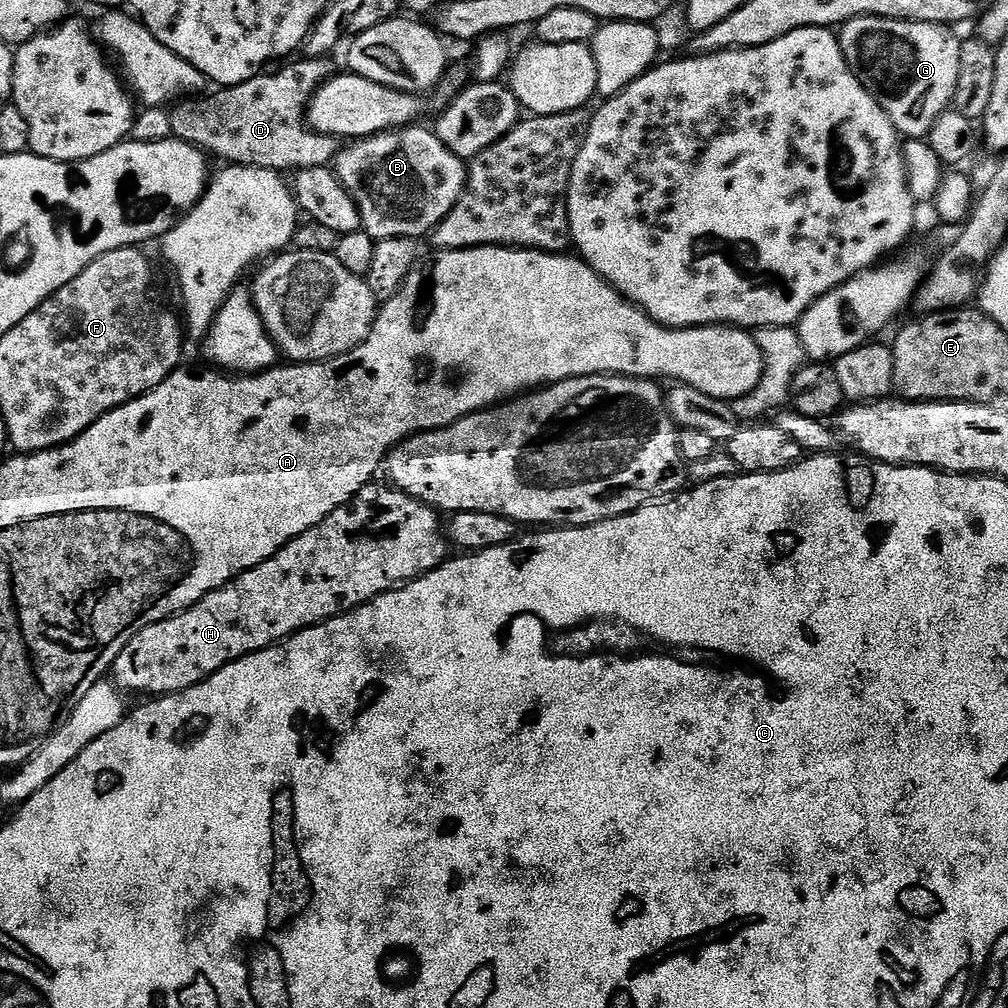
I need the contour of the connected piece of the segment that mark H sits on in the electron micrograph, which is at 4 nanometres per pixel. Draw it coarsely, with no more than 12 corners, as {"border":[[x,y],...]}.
{"border":[[367,484],[110,669],[159,698],[449,559],[437,509]]}

